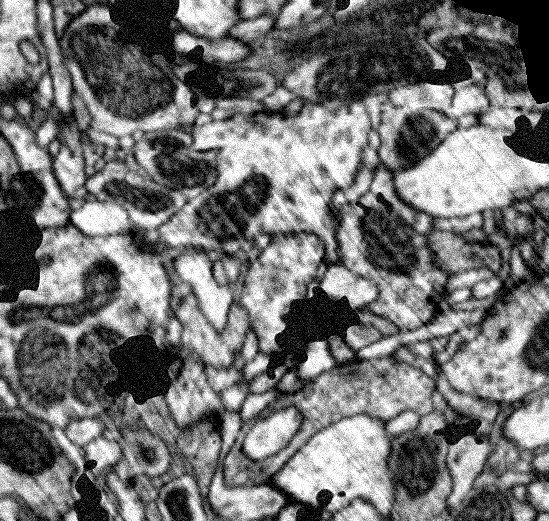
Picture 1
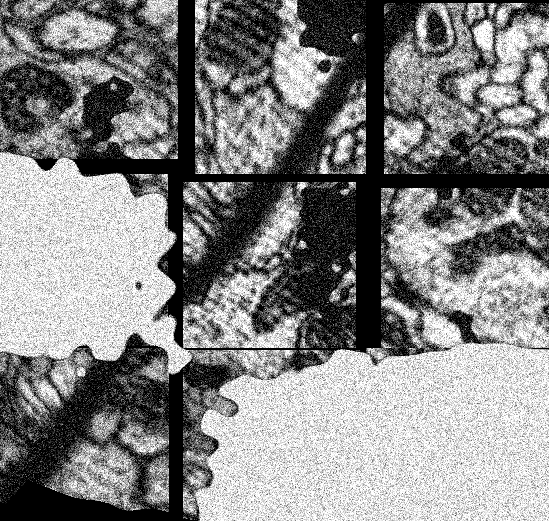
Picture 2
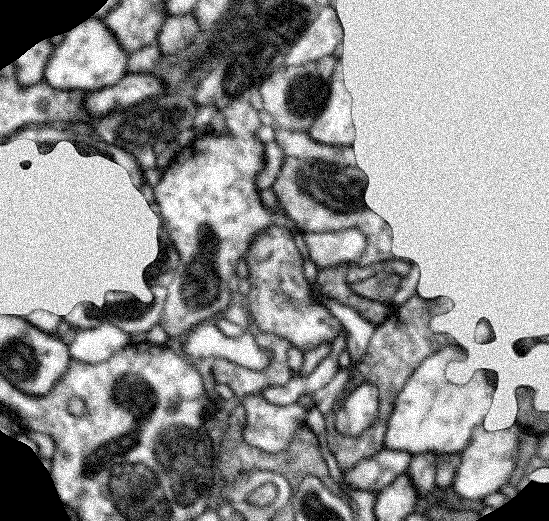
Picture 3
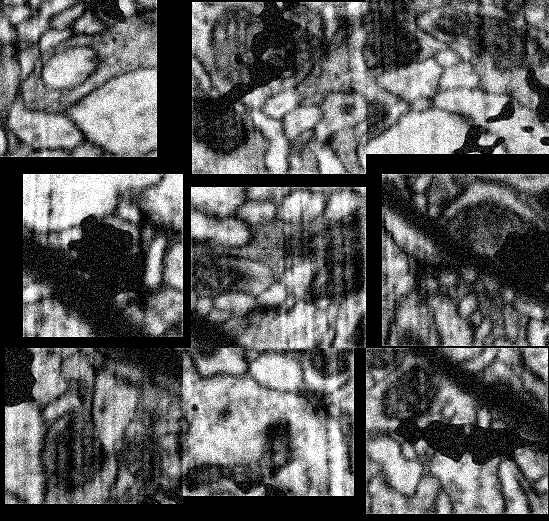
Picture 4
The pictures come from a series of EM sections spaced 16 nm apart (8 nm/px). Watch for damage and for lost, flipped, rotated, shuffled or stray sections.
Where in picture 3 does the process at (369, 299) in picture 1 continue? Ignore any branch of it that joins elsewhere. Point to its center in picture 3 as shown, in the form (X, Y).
(328, 250)

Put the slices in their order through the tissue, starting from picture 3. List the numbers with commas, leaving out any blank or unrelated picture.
3, 1, 4, 2

